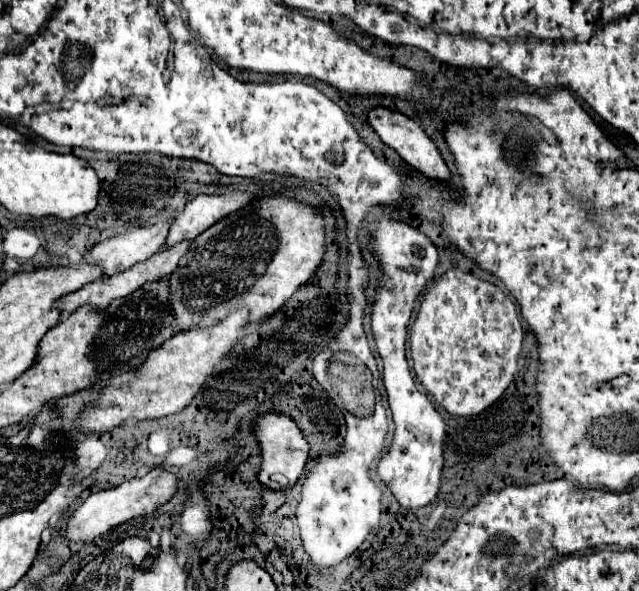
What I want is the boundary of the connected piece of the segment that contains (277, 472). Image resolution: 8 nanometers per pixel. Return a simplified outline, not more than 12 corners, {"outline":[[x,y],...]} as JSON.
{"outline":[[261,415],[253,431],[259,481],[283,491],[299,481],[311,449],[291,417]]}

